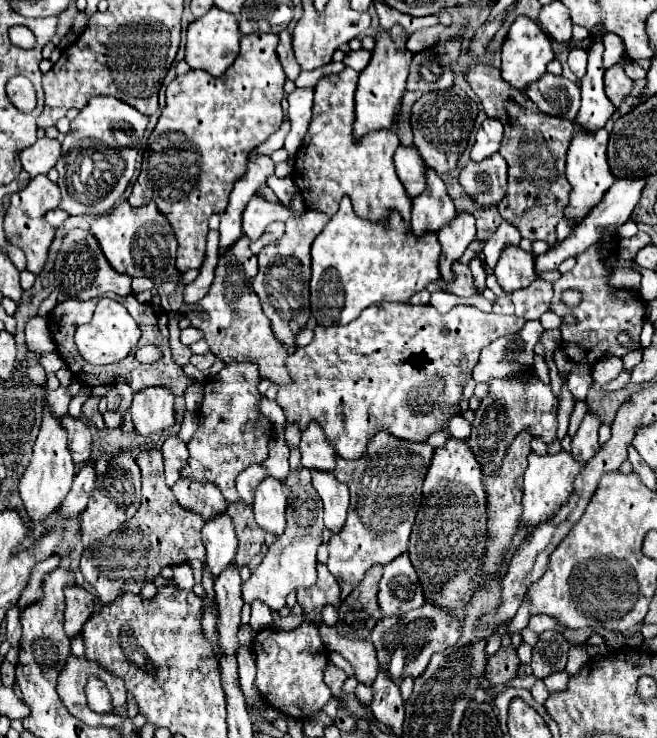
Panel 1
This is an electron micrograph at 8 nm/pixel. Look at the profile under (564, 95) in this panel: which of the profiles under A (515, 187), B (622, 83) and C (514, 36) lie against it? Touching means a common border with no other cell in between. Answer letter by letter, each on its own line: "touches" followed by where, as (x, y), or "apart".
A: touches (544, 111)
B: apart
C: touches (535, 80)

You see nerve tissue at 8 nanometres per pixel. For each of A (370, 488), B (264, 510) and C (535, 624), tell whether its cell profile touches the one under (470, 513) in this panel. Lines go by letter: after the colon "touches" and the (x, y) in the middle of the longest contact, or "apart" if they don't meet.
A: touches (420, 501)
B: apart
C: apart

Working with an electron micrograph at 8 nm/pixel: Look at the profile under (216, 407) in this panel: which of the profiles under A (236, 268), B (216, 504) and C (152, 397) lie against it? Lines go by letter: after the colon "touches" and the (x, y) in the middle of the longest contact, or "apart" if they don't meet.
A: touches (248, 361)
B: touches (210, 482)
C: apart

